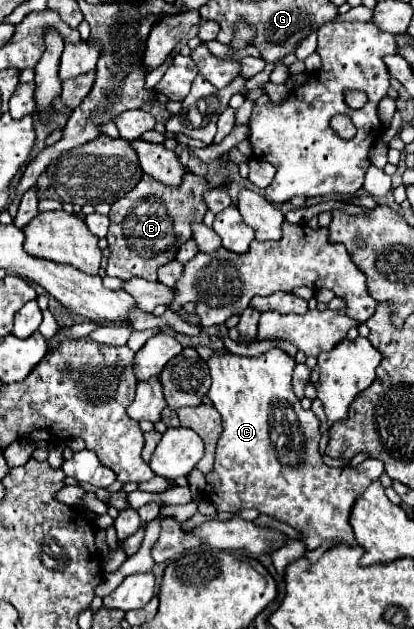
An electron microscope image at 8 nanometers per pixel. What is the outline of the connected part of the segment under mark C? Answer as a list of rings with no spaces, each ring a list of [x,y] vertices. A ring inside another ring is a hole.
[[[271,349],[259,357],[221,355],[209,359],[211,387],[207,397],[221,415],[221,435],[217,441],[215,469],[207,475],[205,497],[217,511],[239,511],[243,507],[257,509],[275,517],[301,533],[309,549],[323,541],[357,545],[349,517],[355,497],[383,473],[379,459],[365,459],[353,469],[327,467],[319,453],[321,421],[313,411],[301,407],[293,391],[291,377],[295,369],[293,357],[281,349]],[[285,429],[299,429],[305,439],[305,457],[301,467],[281,465],[271,435],[285,435]]]

